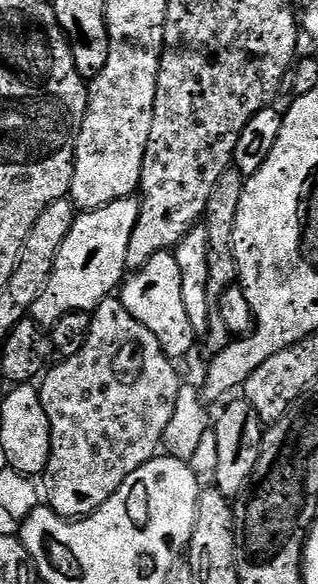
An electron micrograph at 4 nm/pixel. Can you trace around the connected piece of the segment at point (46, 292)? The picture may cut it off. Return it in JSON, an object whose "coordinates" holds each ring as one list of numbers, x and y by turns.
{"coordinates":[[130,197,78,214,75,225,71,225,71,233,67,233,67,241,59,245,51,277,33,306,31,318,39,326,51,329,60,319,67,317,67,313,92,313,122,286,127,275,127,245,131,245,131,233,139,221,140,212,140,202]]}

